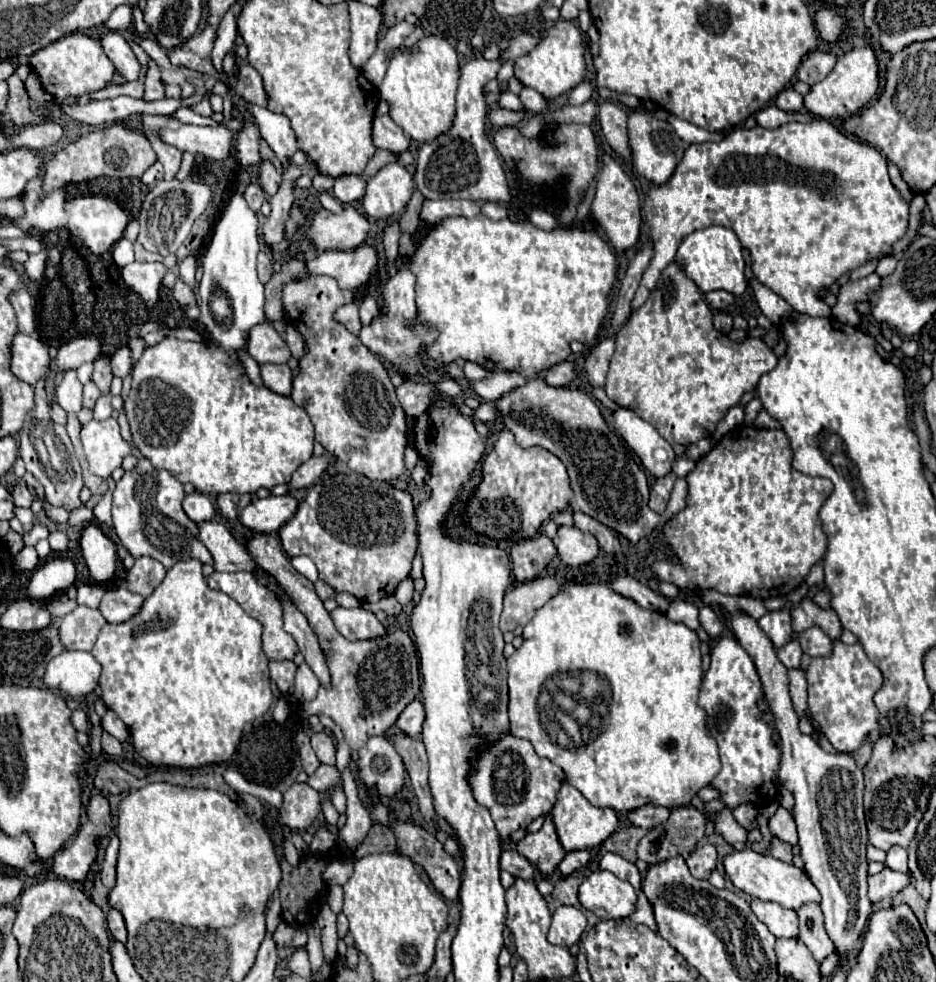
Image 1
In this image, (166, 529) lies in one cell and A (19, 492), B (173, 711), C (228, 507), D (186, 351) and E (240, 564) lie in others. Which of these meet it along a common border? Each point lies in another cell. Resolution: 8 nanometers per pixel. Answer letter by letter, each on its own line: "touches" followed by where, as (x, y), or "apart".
A: apart
B: touches (185, 560)
C: apart
D: touches (165, 470)
E: touches (203, 543)

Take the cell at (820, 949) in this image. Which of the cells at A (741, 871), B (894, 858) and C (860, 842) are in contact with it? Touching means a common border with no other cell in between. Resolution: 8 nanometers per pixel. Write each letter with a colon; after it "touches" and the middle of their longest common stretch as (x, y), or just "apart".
A: touches (808, 905)
B: apart
C: touches (825, 929)

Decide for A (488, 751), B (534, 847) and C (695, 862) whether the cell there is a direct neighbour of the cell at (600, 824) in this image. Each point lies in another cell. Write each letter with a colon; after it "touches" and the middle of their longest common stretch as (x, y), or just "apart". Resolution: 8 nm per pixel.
A: touches (556, 797)
B: touches (557, 834)
C: apart

